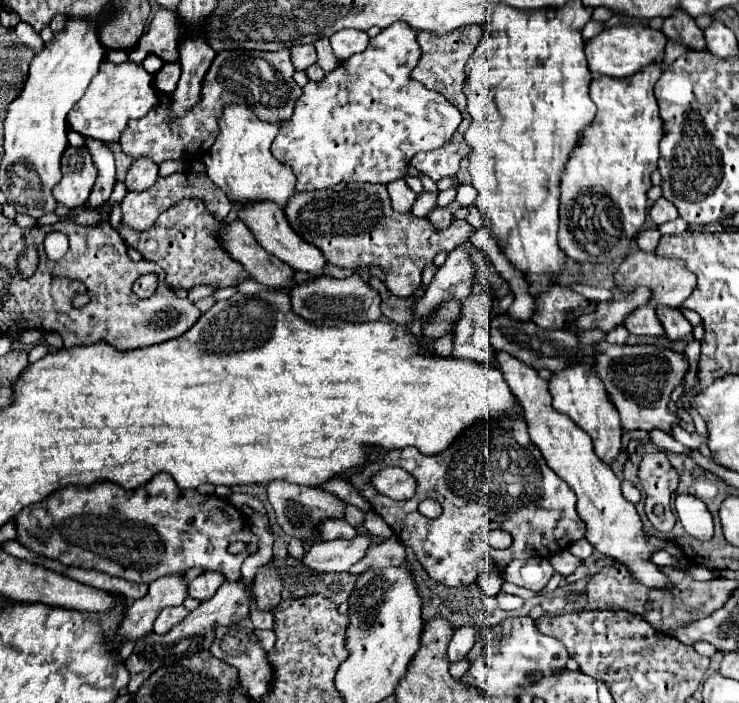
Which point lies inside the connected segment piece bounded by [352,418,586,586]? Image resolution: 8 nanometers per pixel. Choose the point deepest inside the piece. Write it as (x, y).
(453, 549)

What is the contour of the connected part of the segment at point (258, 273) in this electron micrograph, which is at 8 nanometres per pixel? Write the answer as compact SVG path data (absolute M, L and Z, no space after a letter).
M230 220L224 230L220 232L220 244L228 254L240 262L252 280L266 284L270 288L292 288L292 274L294 270L278 260L276 256L268 254L252 236L252 232L244 226L242 220Z

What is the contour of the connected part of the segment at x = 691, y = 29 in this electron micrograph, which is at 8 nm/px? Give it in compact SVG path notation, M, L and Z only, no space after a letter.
M678 10L676 14L672 14L672 18L664 20L662 32L666 38L682 40L692 50L706 50L704 32L696 26L696 22L692 18L688 18L688 14L684 14L684 10Z

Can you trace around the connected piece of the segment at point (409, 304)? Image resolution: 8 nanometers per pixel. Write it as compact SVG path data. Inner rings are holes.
M370 280L372 286L376 286L376 290L382 296L382 312L386 318L390 318L396 324L408 324L414 320L414 298L396 298L394 294L388 294L388 288L380 282L380 280Z

